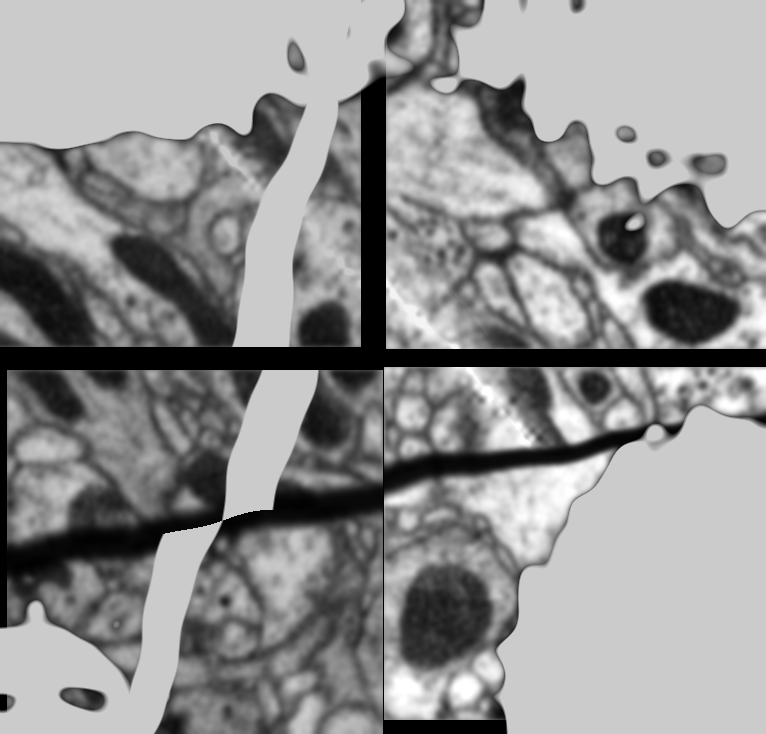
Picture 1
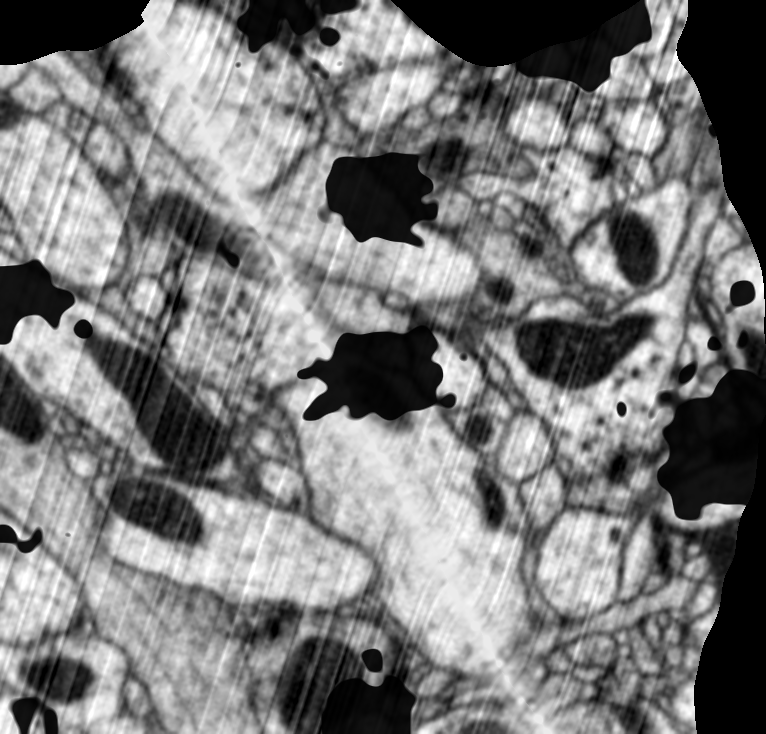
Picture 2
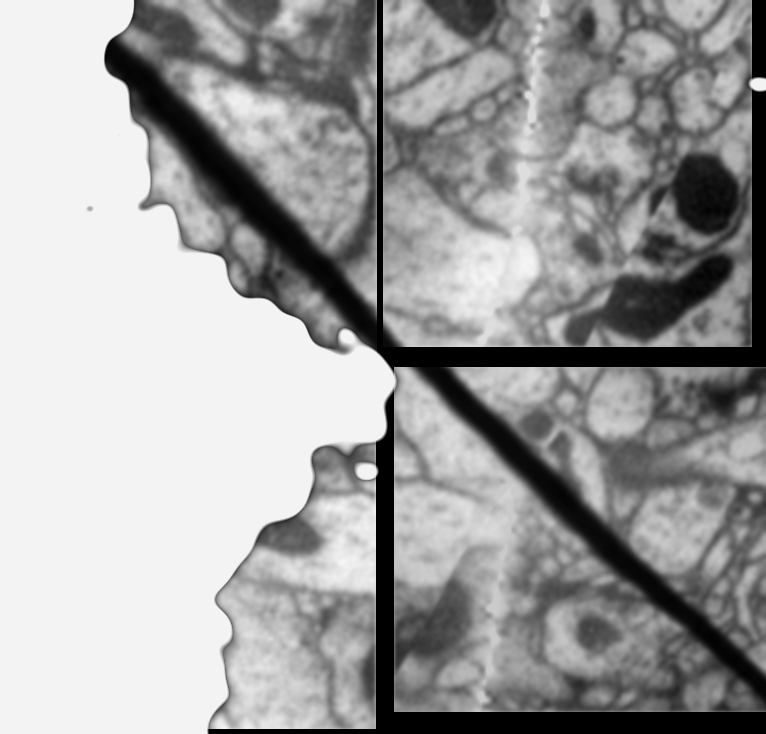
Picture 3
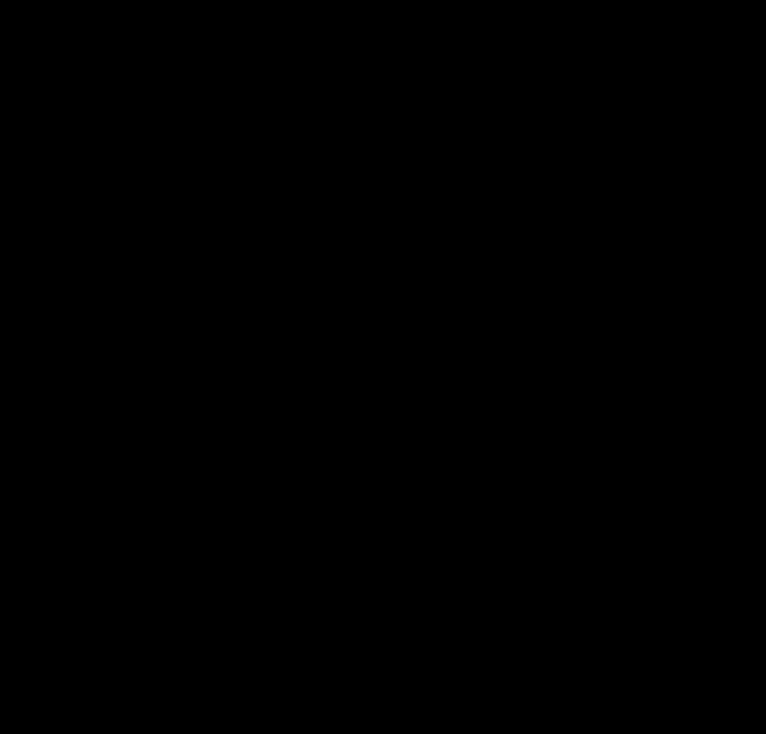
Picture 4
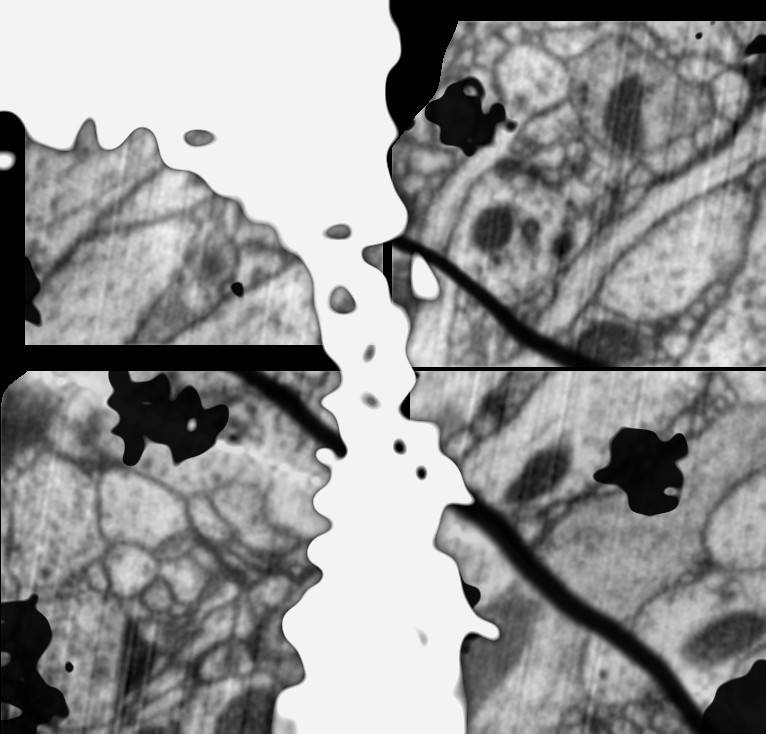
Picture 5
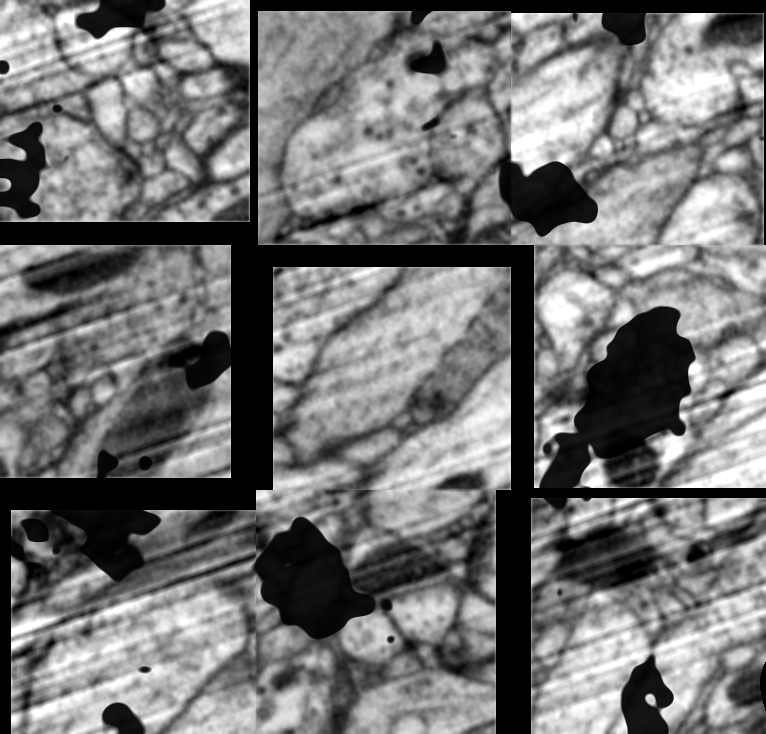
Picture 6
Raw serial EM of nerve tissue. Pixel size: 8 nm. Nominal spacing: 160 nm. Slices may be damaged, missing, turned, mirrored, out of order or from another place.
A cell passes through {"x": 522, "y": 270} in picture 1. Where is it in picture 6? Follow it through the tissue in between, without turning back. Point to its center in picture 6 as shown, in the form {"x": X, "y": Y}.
{"x": 425, "y": 616}

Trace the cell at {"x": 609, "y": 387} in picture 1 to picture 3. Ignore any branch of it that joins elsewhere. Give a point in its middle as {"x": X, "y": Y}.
{"x": 540, "y": 424}

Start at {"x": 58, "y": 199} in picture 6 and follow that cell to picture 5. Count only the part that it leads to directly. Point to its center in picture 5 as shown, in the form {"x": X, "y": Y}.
{"x": 72, "y": 646}

